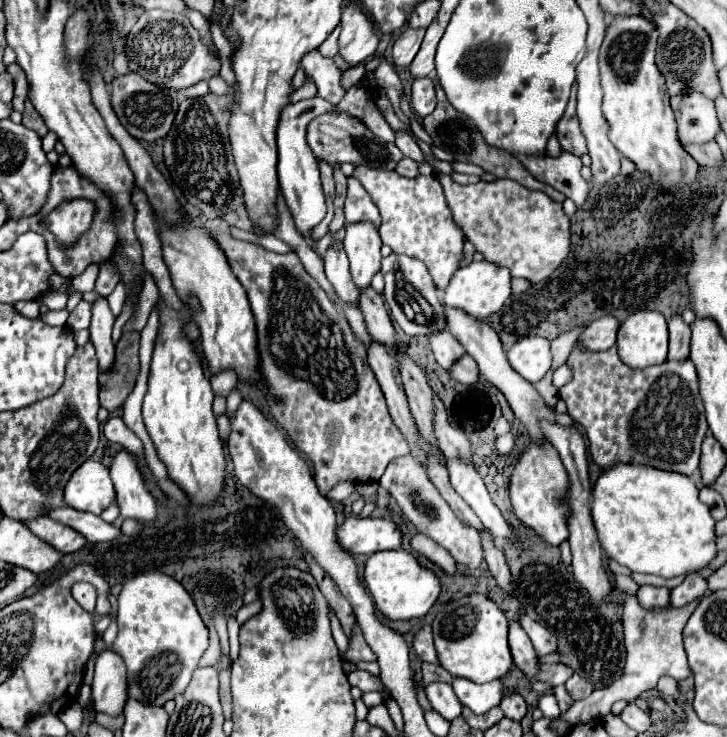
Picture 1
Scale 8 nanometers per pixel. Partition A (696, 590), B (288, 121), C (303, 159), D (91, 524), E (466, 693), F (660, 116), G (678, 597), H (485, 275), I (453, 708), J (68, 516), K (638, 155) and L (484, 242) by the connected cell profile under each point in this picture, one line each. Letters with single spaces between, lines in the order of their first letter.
A G
B C
D J
E
F K
H
I
L

